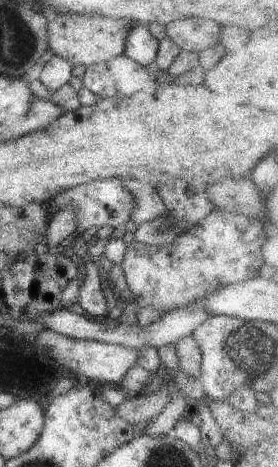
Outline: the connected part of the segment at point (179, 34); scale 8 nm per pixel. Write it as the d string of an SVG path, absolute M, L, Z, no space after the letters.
M185 17L164 25L164 35L172 39L180 50L199 52L211 45L220 44L223 27L210 19Z

